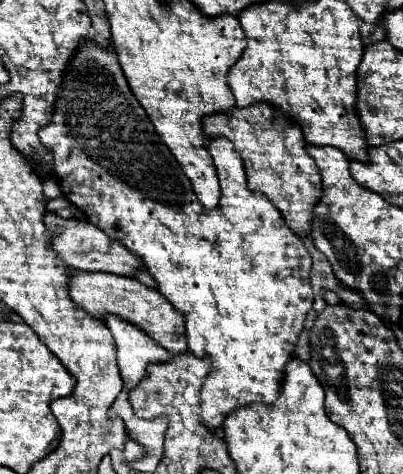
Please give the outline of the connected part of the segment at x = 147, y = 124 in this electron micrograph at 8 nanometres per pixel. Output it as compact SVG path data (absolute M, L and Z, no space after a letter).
M84 42L80 46L80 50L76 52L76 56L72 58L68 72L62 80L62 88L60 88L60 96L56 100L56 112L52 116L52 122L48 126L44 126L44 130L40 128L40 140L44 142L44 146L52 148L54 152L54 178L64 194L64 198L70 200L70 204L74 204L78 210L82 210L88 220L92 224L96 224L100 230L104 230L108 236L124 242L124 246L128 250L134 250L136 254L140 254L144 268L154 276L158 290L164 294L164 298L186 316L186 338L188 338L188 348L194 356L200 358L210 358L212 368L210 368L210 376L202 386L202 402L200 402L200 420L204 422L204 426L208 426L208 430L212 428L214 432L224 424L224 418L238 406L246 406L252 402L262 402L262 404L272 404L278 398L280 392L280 382L284 380L284 370L286 364L294 358L294 350L298 344L298 336L304 328L304 320L306 314L312 310L314 304L314 294L310 288L310 268L312 268L312 258L310 252L306 250L304 242L300 242L300 238L284 224L284 218L280 216L278 208L264 196L264 194L256 194L250 192L246 186L246 172L244 166L240 162L240 156L236 154L236 150L232 150L232 142L224 140L224 138L212 138L208 144L208 152L214 158L214 166L218 172L218 180L222 186L222 200L218 202L216 208L206 210L202 208L202 204L198 202L190 180L184 176L182 168L178 166L176 158L172 156L172 152L160 142L160 136L156 134L150 118L146 116L144 108L138 104L138 100L134 98L122 68L118 64L116 54L110 48L100 48L96 42Z

